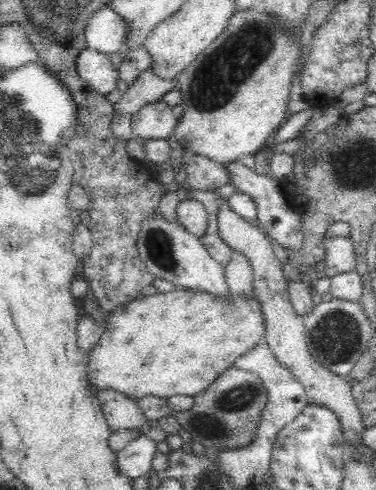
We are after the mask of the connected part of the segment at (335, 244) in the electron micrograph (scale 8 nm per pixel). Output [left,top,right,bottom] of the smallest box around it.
[321,236,356,276]

